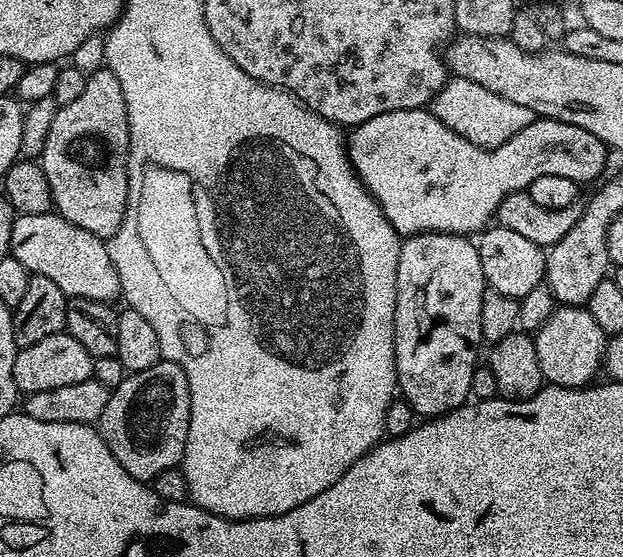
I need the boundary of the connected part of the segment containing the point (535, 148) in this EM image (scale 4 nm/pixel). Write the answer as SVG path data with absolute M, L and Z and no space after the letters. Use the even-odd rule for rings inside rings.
M428 107L374 115L374 119L366 119L366 123L355 126L351 133L346 141L348 162L370 196L379 203L394 231L404 237L412 237L415 233L479 234L495 218L496 208L508 193L527 190L538 175L562 175L577 183L592 181L603 171L606 154L606 146L590 135L590 131L547 119L533 119L518 131L518 135L506 139L506 143L483 149L481 145L462 139L462 135L442 123Z

